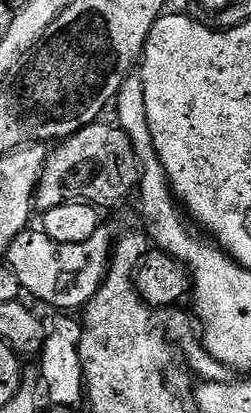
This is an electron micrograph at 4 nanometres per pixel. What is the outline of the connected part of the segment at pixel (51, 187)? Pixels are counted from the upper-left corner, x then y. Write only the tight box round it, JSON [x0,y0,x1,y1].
[35,121,140,212]

